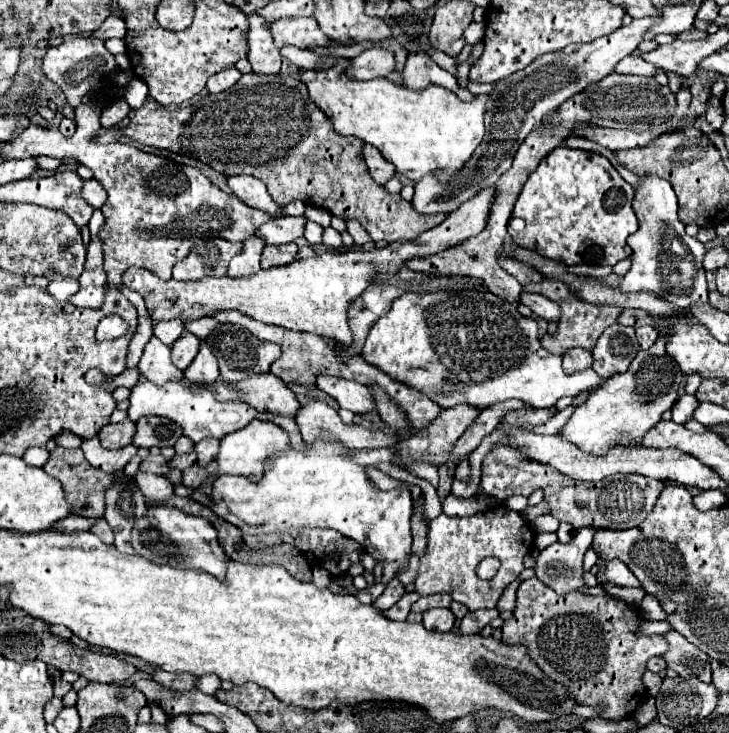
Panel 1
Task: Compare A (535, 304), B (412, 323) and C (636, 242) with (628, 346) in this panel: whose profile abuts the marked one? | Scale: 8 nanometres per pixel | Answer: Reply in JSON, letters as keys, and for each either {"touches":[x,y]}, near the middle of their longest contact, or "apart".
{"A":"apart","B":{"touches":[598,374]},"C":"apart"}

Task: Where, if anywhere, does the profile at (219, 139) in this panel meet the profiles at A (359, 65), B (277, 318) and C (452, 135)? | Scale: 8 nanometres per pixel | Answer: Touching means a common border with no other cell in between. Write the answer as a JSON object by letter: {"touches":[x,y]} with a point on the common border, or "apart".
{"A":"apart","B":{"touches":[422,233]},"C":{"touches":[327,116]}}

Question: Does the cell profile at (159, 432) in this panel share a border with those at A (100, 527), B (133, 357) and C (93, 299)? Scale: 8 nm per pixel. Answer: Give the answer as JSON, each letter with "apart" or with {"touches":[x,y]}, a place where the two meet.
{"A":"apart","B":"apart","C":"apart"}

